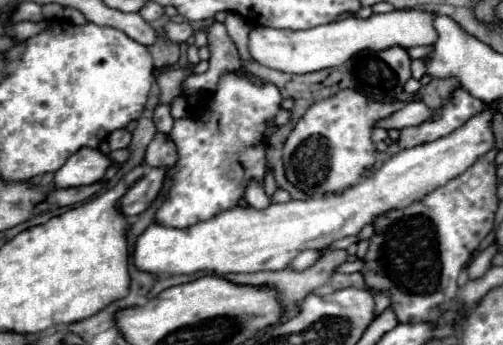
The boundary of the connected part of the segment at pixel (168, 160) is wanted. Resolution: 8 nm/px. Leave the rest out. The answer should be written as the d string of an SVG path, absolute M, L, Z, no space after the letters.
M156 133L156 137L152 139L152 143L148 145L146 151L146 163L150 167L172 167L178 161L178 153L176 153L176 145L174 141L166 135L166 133Z

